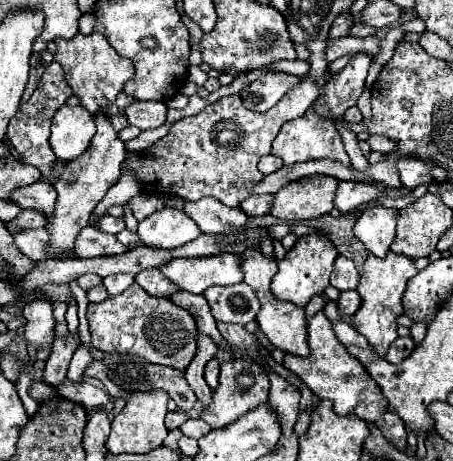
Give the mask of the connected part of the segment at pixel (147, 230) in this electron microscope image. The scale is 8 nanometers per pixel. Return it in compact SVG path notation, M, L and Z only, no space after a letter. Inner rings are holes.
M165 207L139 223L139 239L147 247L175 249L201 235L199 227L179 209Z

